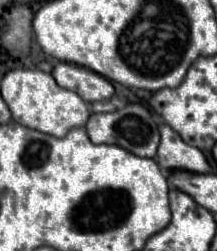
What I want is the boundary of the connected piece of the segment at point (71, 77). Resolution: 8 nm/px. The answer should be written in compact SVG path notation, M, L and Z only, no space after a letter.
M69 62L57 64L53 68L53 78L61 88L77 92L85 102L109 100L115 94L115 88L107 78L77 64L69 64Z

